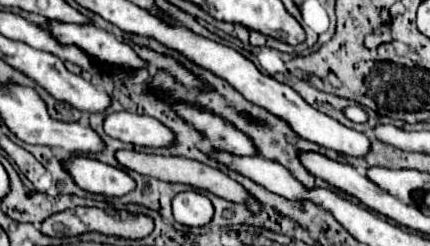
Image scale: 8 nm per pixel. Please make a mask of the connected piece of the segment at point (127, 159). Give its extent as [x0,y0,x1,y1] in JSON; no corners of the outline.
[116,150,262,214]

